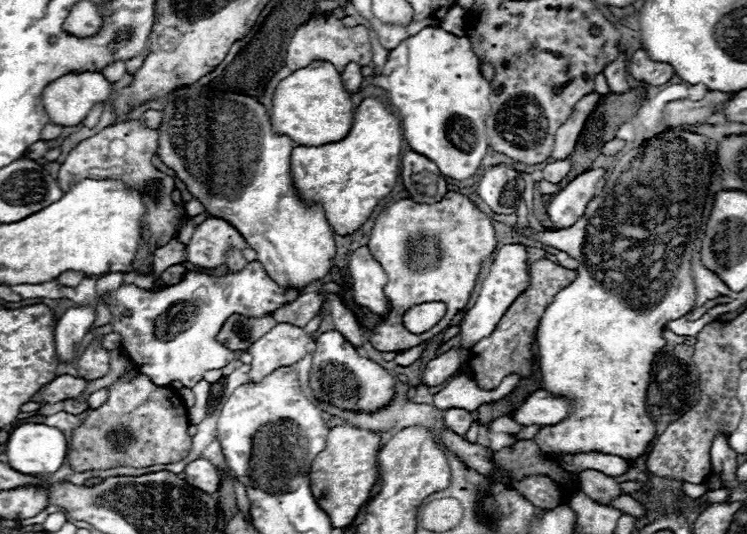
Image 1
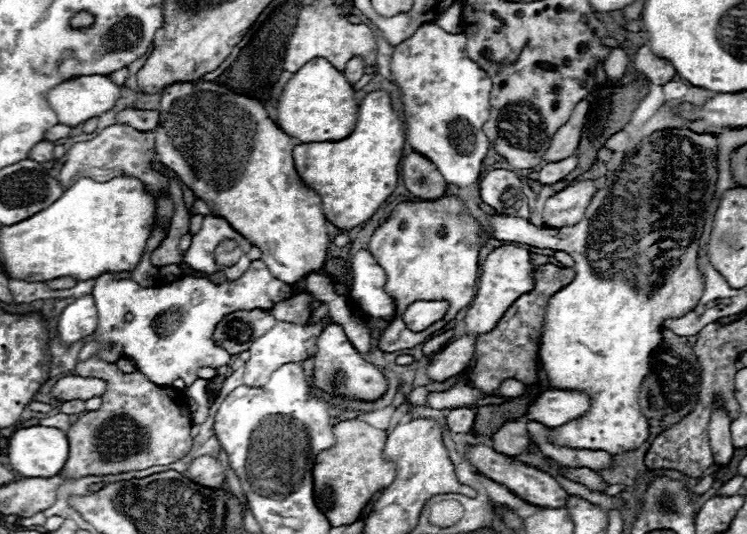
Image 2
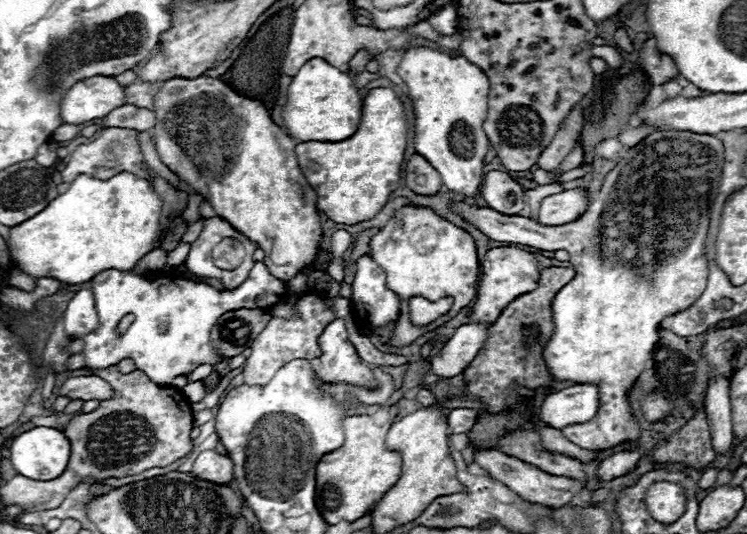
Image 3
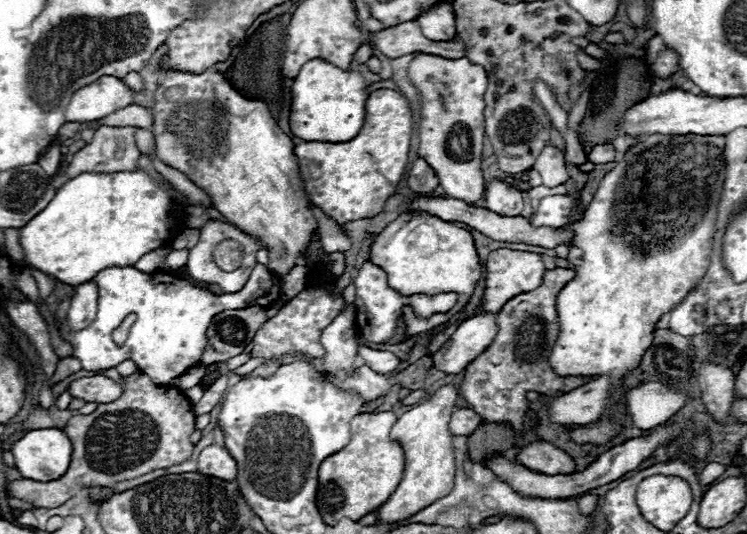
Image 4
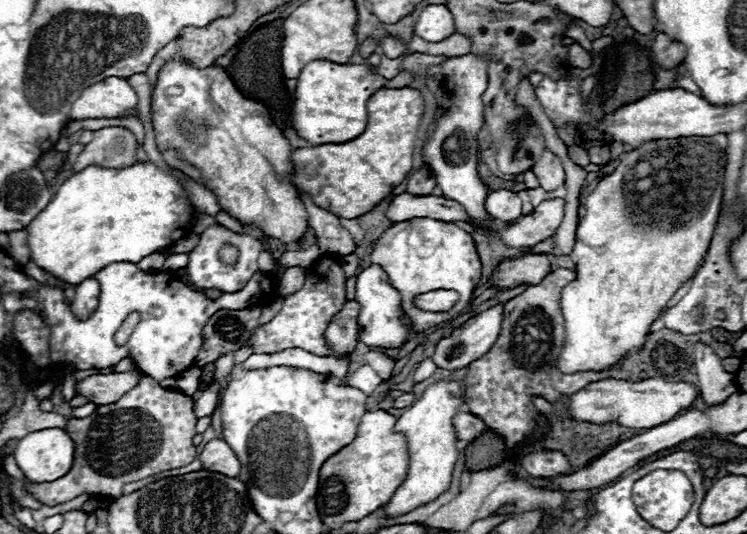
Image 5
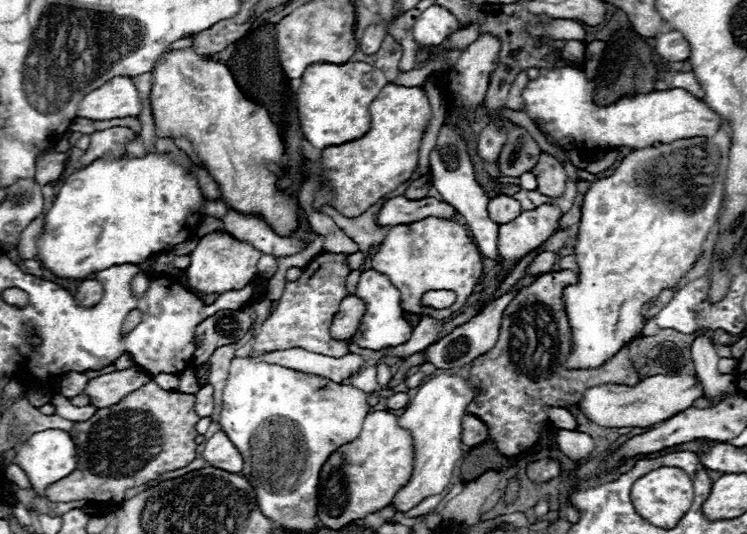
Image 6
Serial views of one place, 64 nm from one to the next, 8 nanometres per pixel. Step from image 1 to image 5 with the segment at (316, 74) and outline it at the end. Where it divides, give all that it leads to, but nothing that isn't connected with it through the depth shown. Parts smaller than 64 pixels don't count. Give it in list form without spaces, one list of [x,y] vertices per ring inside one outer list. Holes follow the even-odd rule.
[[[312,60],[298,76],[292,108],[292,128],[310,144],[342,144],[354,140],[368,124],[366,102],[384,84],[386,80],[376,76],[368,66]]]

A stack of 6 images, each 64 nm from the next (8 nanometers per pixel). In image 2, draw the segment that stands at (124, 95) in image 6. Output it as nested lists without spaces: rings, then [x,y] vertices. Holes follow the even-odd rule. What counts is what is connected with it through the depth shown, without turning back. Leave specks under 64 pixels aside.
[[[100,74],[70,78],[48,92],[48,104],[54,110],[58,124],[66,124],[66,126],[78,126],[92,116],[100,116],[102,112],[110,110],[118,98],[120,98],[118,86],[108,76],[100,76]]]

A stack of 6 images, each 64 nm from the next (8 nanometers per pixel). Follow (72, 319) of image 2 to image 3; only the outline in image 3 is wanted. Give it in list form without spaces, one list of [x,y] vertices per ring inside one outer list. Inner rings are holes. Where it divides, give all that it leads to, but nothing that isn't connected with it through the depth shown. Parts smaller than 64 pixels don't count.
[[[80,290],[76,296],[70,300],[68,308],[64,310],[64,332],[66,338],[76,340],[82,338],[84,334],[94,332],[98,326],[98,316],[96,316],[96,304],[94,304],[94,294],[92,290]]]

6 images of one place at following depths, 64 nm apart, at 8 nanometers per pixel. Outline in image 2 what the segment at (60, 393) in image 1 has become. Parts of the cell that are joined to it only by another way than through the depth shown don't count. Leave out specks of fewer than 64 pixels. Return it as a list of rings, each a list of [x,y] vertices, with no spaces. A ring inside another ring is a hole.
[[[64,376],[60,378],[50,394],[56,400],[88,400],[92,396],[102,396],[106,392],[106,382],[100,378],[82,378],[82,376]]]

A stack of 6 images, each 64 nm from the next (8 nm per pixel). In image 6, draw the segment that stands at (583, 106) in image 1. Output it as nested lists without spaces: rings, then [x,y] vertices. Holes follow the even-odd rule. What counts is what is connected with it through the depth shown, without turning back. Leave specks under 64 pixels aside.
[[[542,152],[538,164],[532,168],[532,174],[538,180],[538,190],[546,196],[558,196],[564,192],[566,186],[566,172],[554,156]]]

